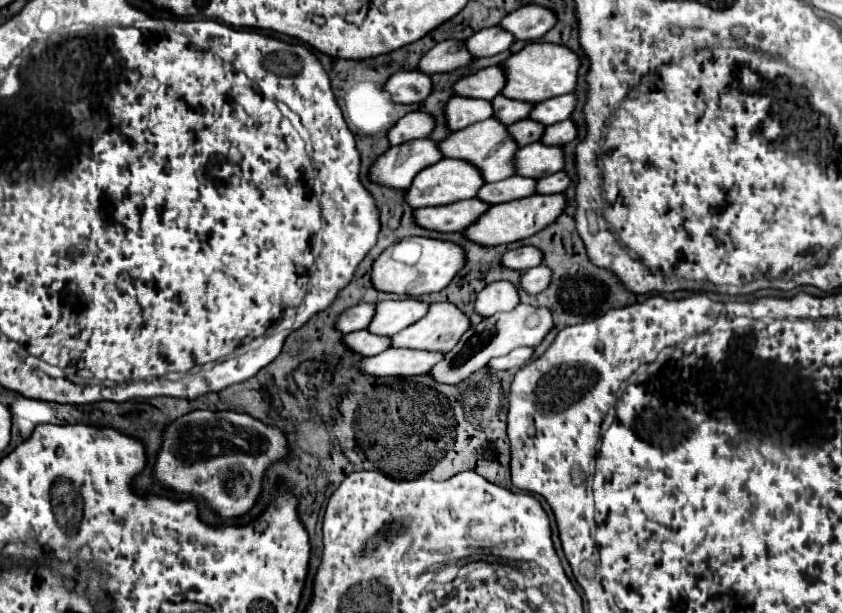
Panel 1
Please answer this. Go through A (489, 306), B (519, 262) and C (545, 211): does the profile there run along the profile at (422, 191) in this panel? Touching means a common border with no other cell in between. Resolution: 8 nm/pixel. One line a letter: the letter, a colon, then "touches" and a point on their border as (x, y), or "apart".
A: apart
B: apart
C: apart

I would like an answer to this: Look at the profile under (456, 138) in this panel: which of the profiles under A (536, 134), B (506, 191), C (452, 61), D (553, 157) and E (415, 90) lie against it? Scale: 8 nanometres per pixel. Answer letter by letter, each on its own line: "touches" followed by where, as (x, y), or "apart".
A: touches (512, 138)
B: touches (500, 179)
C: apart
D: touches (514, 160)
E: apart

